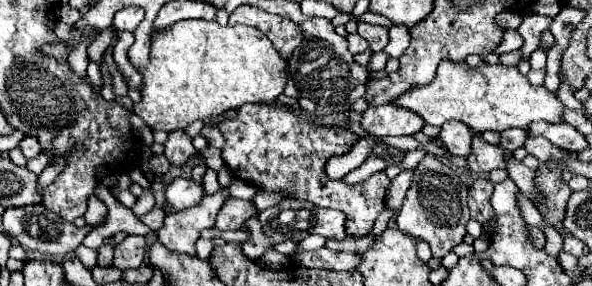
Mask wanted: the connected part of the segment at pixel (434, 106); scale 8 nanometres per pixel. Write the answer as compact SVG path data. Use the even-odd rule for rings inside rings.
M449 59L441 61L435 73L435 79L429 85L423 87L413 87L407 93L403 93L397 101L397 107L409 109L413 113L417 113L427 125L433 127L441 127L445 121L449 119L457 119L463 121L467 127L471 127L473 131L505 131L509 127L521 127L527 129L533 121L547 121L547 123L559 123L563 121L563 103L557 99L557 95L549 95L549 91L545 91L545 87L533 87L525 75L519 73L517 67L505 67L501 63L497 65L479 65L479 67L469 67L465 61L461 63L453 63Z

